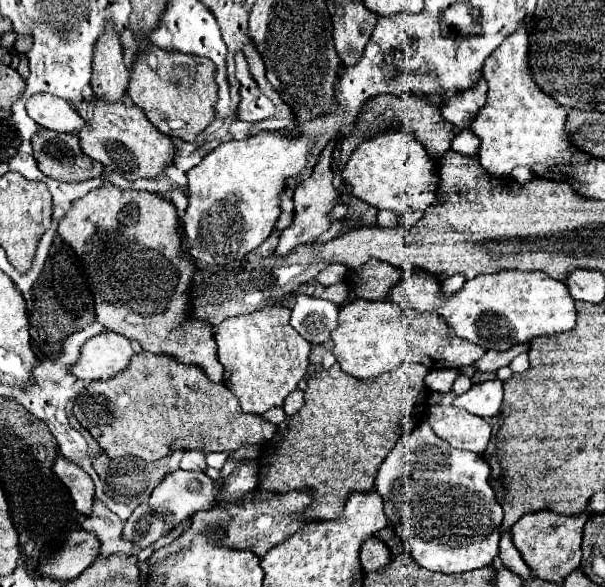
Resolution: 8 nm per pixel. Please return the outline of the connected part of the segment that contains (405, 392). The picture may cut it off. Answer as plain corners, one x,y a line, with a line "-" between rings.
335,363
331,369
321,369
313,377
307,379
305,389
305,405
295,413
287,415
283,423
277,425
277,431
271,439
263,441
261,453
257,457
259,465
259,489
273,493
289,493
289,491
307,491
313,497
313,503
305,509
303,519
319,521
339,517
343,511
343,503
353,491
371,491
377,471
393,449
399,431
407,431
405,419
413,417
413,427
423,421
427,407
427,387
423,383
429,369
419,363
399,365
395,371
383,373
375,379
357,379
353,375
343,373
343,369

